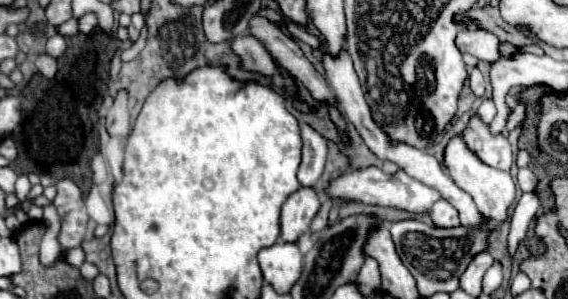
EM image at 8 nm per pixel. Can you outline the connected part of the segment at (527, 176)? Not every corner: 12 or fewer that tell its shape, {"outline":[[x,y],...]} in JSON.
{"outline":[[519,168],[517,180],[523,192],[533,192],[537,180],[529,168]]}

